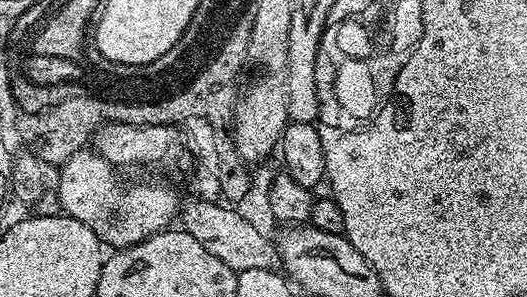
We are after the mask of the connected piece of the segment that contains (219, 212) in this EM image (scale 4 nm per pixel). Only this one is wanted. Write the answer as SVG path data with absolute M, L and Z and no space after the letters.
M191 197L188 203L186 200L182 204L181 227L193 237L197 237L197 241L201 241L201 245L205 245L205 249L209 249L213 257L225 261L225 265L229 265L229 269L237 273L245 269L274 271L280 266L278 246L272 240L270 243L234 206Z

